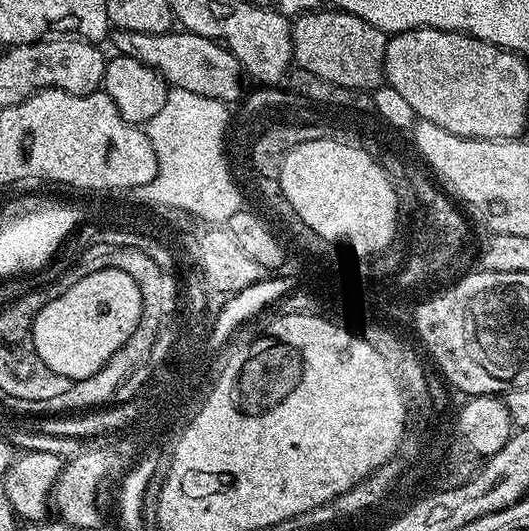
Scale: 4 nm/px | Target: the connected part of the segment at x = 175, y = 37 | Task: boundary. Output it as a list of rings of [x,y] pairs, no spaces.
[[[115,29],[110,32],[109,43],[116,47],[118,54],[153,69],[172,88],[189,89],[189,93],[201,93],[201,97],[211,97],[228,105],[238,104],[244,98],[245,75],[237,57],[228,47],[209,37],[182,29],[170,29],[159,35]]]

